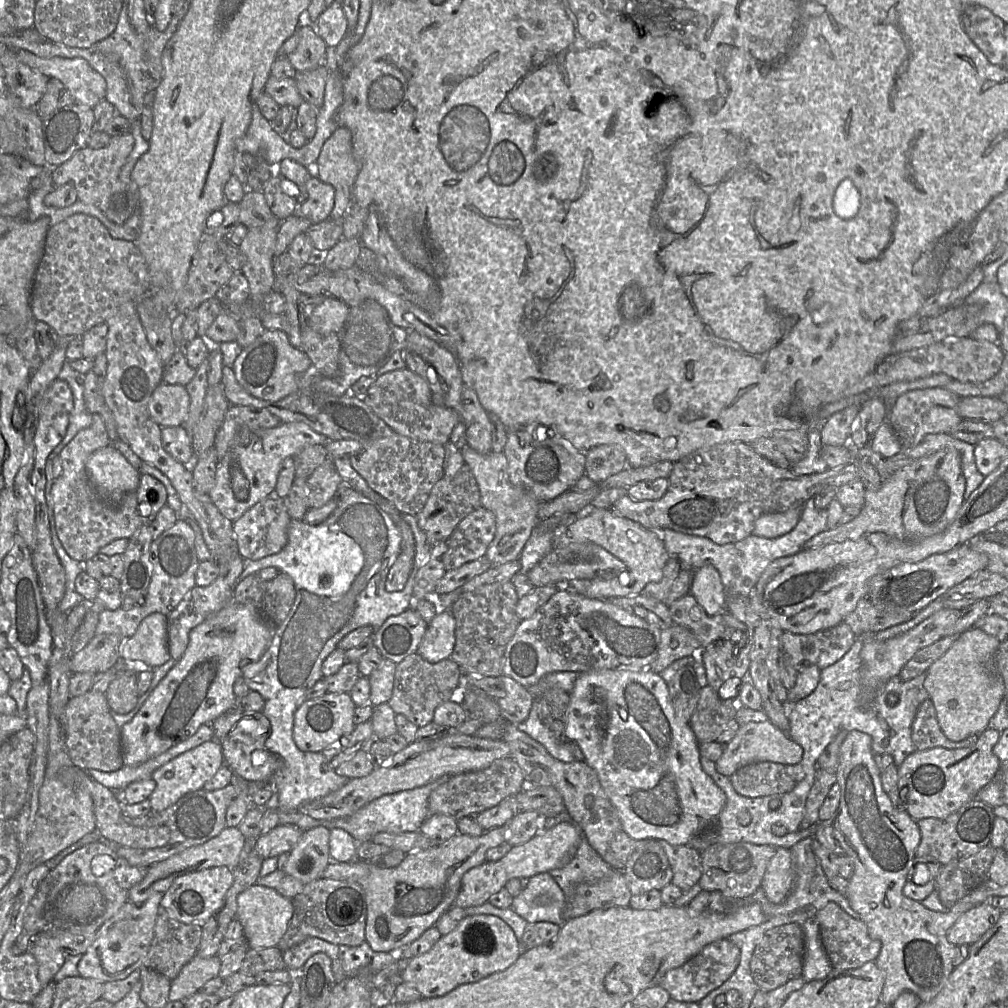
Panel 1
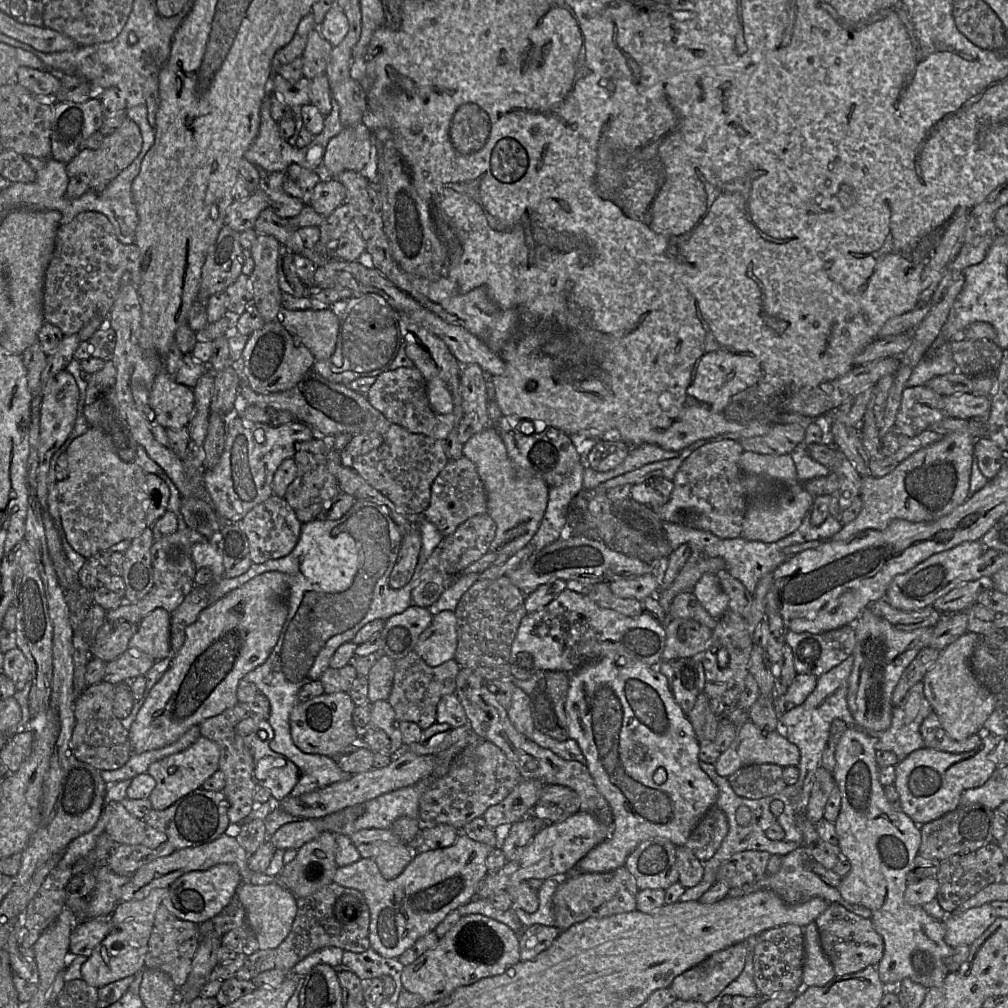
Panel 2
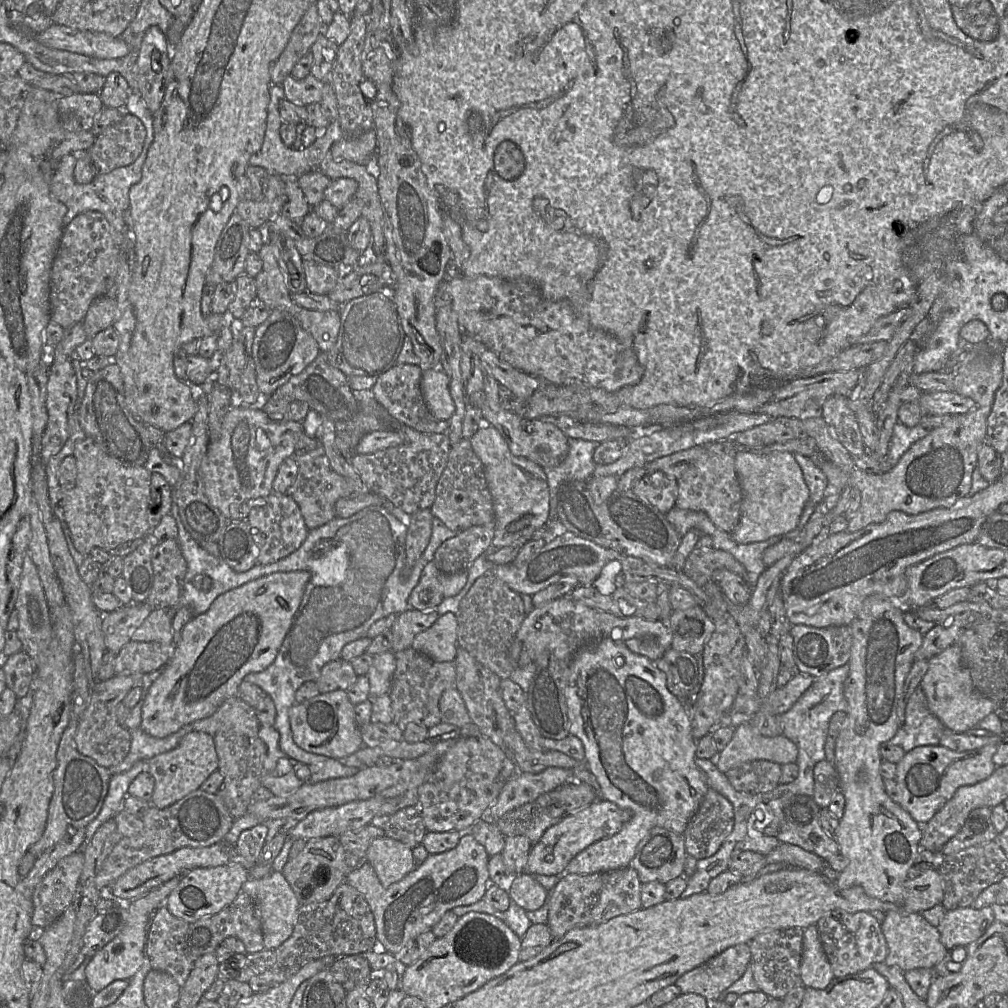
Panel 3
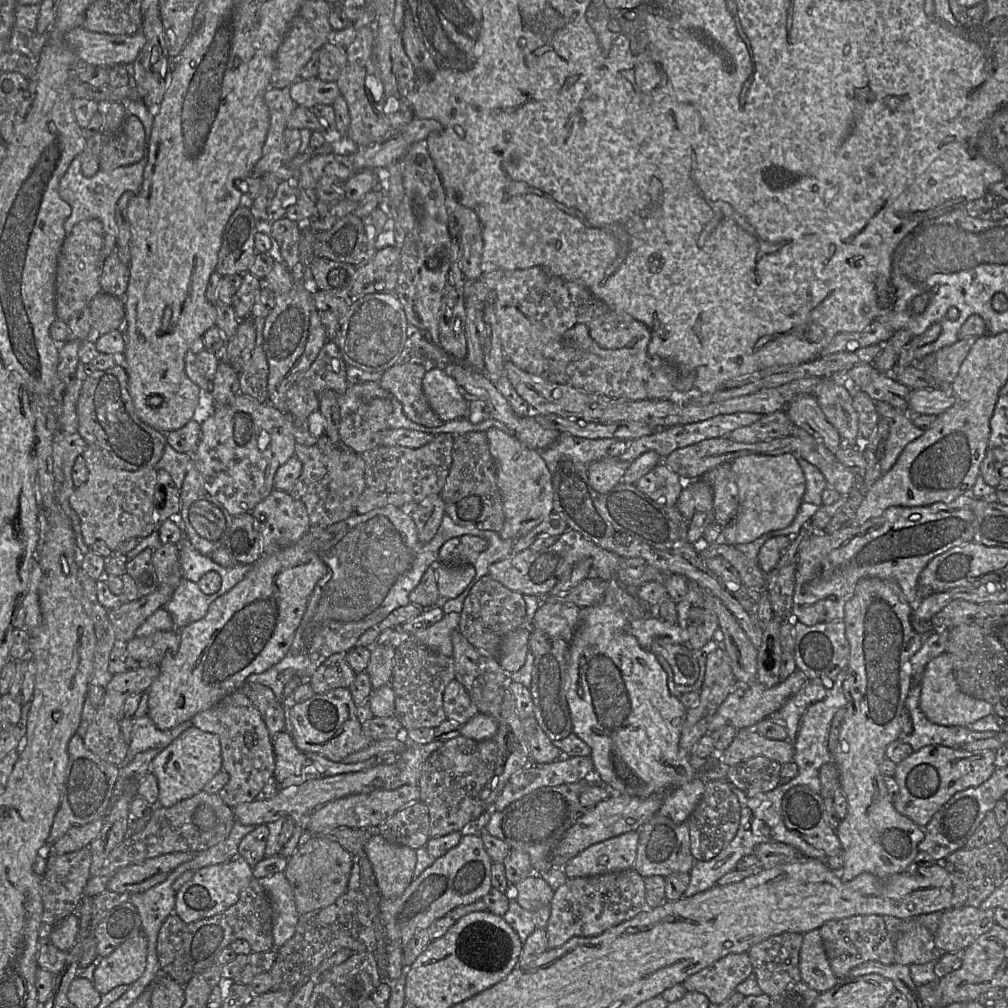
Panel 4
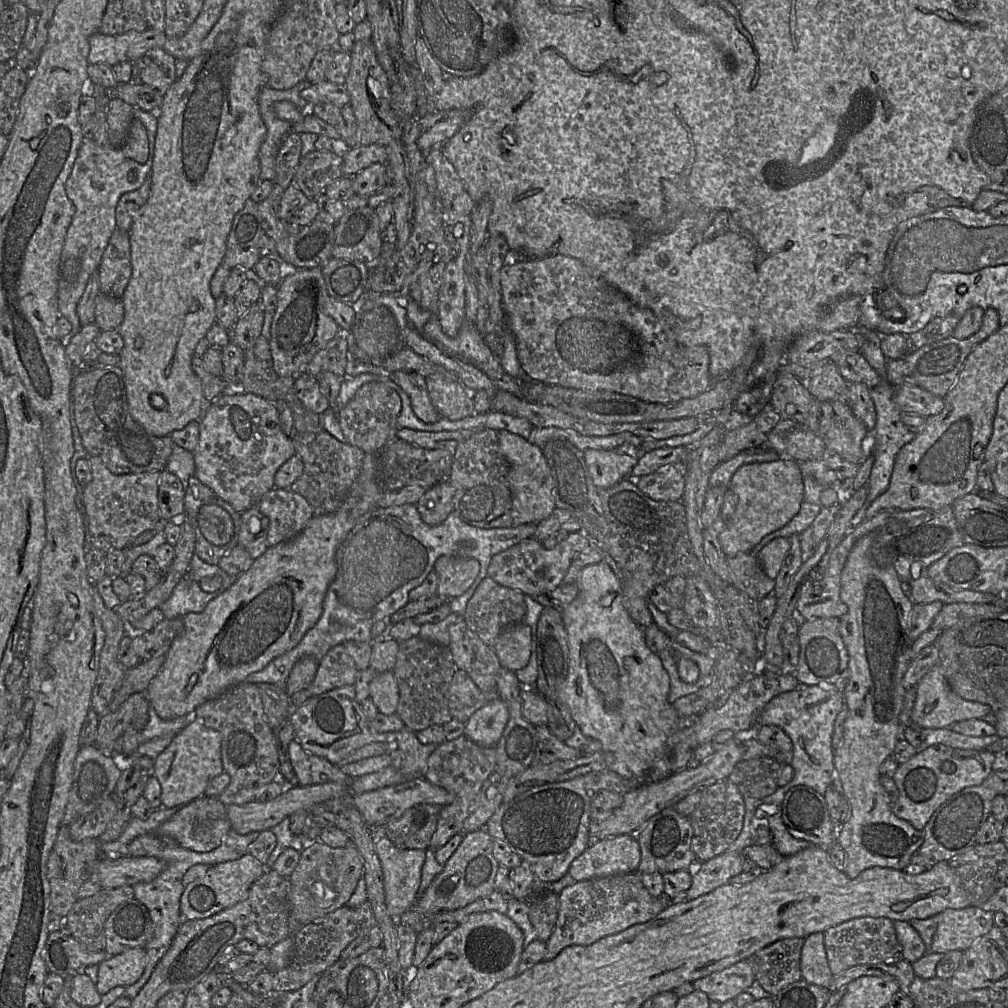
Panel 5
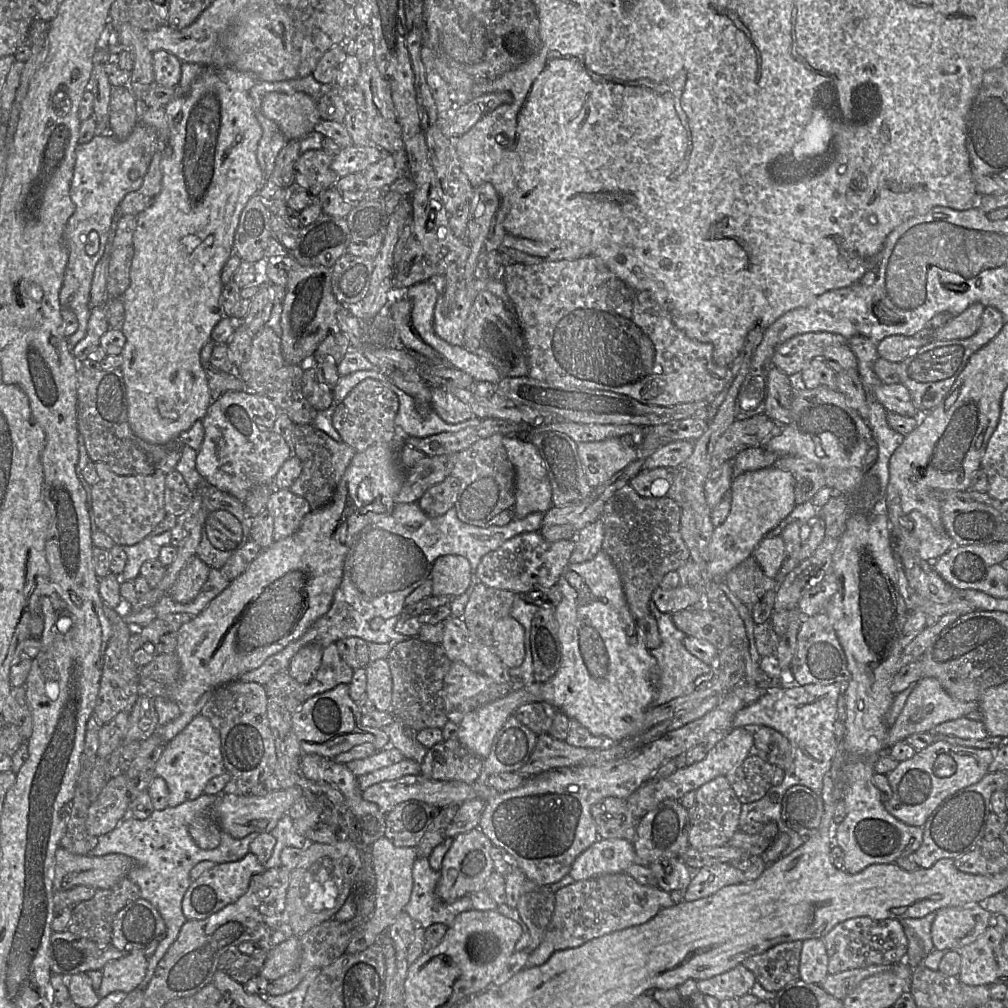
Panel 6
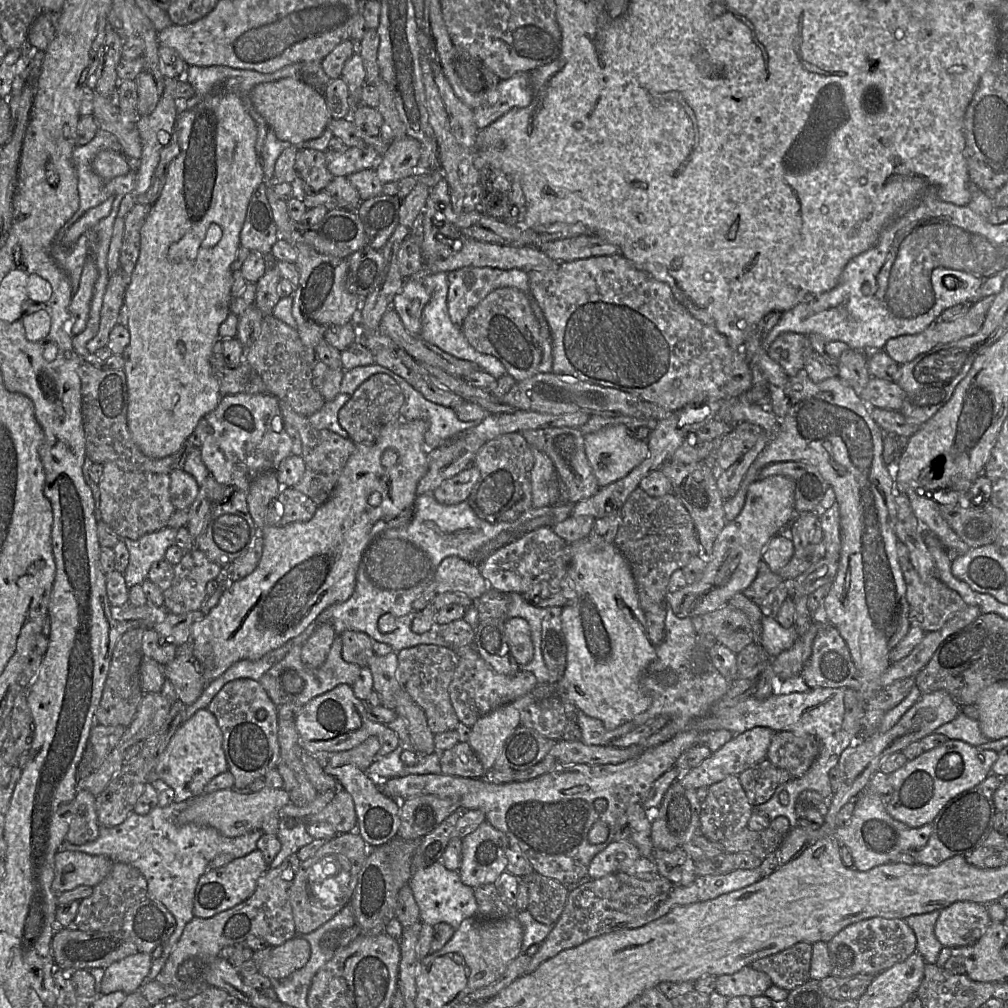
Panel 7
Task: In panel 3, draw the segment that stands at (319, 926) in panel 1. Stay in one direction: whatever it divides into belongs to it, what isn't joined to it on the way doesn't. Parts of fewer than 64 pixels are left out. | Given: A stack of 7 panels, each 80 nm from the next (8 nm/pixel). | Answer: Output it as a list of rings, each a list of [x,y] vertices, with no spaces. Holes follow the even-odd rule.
[[[346,882],[340,884],[331,897],[322,902],[300,905],[297,910],[296,924],[291,936],[275,949],[276,959],[271,971],[278,984],[287,981],[310,961],[324,956],[341,957],[360,954],[371,950],[378,943],[373,913],[364,896]]]

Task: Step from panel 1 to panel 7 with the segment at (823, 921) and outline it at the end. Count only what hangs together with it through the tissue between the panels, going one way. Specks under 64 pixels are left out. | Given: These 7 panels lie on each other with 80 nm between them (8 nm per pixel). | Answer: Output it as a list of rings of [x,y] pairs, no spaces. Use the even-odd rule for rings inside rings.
[[[873,917],[853,923],[839,931],[829,942],[831,973],[834,977],[857,974],[877,975],[916,952],[916,937],[903,919]]]

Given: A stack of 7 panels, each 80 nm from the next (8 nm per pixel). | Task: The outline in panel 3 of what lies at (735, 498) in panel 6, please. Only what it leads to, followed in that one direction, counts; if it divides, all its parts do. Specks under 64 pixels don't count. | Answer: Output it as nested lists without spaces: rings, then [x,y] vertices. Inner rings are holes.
[[[739,448],[735,457],[735,469],[742,489],[741,517],[739,524],[730,533],[734,541],[740,544],[762,542],[767,539],[794,530],[799,523],[804,508],[809,501],[809,489],[802,470],[790,452],[758,453]]]

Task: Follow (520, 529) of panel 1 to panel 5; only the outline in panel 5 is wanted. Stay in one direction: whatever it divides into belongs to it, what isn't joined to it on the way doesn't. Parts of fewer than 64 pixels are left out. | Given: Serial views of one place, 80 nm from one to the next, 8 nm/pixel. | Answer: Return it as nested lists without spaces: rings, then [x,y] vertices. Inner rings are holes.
[[[500,430],[498,441],[500,450],[510,465],[508,483],[512,500],[512,527],[538,524],[549,517],[556,508],[552,495],[553,478],[547,460],[540,448],[519,435]]]

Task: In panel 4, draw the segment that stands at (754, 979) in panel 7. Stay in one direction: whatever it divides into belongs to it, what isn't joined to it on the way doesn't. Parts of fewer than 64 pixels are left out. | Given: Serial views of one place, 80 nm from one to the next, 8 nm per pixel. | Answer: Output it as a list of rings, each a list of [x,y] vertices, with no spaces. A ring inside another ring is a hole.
[[[747,952],[731,953],[689,976],[682,984],[687,991],[700,992],[718,1005],[728,1000],[752,971]]]

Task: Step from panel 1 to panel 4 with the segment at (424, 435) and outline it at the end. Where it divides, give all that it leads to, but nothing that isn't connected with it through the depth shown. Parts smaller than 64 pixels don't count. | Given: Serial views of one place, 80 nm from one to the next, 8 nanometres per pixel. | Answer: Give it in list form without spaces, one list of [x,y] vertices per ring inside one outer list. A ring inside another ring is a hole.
[[[411,362],[396,364],[382,374],[379,385],[401,403],[407,418],[419,425],[435,428],[444,422],[431,409],[423,391],[427,367]]]

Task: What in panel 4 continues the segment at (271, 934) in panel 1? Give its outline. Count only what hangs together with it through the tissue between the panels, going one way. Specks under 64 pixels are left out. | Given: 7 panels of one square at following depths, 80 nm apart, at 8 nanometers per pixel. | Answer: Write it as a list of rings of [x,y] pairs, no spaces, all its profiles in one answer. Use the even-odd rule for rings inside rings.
[[[283,872],[258,879],[266,890],[273,909],[273,948],[280,948],[292,938],[299,919],[295,897]]]

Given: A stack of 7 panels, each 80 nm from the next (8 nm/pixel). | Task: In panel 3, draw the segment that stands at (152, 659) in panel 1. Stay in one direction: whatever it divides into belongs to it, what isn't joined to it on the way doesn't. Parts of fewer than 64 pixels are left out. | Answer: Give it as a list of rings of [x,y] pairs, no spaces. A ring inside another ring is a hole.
[[[156,608],[136,629],[133,641],[159,642],[164,645],[173,643],[172,618],[174,609]]]

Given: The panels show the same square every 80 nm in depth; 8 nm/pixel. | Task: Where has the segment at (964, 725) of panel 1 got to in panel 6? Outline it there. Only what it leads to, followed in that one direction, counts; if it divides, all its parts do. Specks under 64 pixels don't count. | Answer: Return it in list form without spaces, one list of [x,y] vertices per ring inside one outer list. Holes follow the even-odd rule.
[[[934,677],[922,678],[912,690],[896,722],[889,727],[887,734],[887,753],[897,742],[906,740],[917,733],[933,731],[938,725],[966,717],[970,712],[979,709],[977,702],[963,702],[951,696]]]

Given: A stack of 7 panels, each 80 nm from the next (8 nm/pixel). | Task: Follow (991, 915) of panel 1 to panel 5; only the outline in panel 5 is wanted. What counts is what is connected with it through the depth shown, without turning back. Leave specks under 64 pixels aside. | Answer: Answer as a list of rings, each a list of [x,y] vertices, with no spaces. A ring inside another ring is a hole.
[[[977,906],[944,910],[930,951],[944,954],[952,950],[966,950],[995,925],[994,914],[995,912],[985,911]]]

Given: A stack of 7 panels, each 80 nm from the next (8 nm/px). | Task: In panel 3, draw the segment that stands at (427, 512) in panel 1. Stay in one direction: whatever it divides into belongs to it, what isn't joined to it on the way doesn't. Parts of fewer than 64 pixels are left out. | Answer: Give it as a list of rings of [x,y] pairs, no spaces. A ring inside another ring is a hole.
[[[461,439],[451,447],[447,465],[436,486],[435,501],[430,509],[435,518],[457,533],[472,526],[494,526],[493,499],[488,489],[483,464],[473,451],[470,439]]]

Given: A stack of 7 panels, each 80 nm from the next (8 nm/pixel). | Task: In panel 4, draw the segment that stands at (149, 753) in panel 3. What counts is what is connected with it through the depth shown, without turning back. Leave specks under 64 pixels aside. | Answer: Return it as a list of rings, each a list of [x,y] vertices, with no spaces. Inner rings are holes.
[[[148,691],[142,692],[139,706],[134,714],[131,741],[128,748],[128,760],[148,749],[164,749],[192,726],[187,720],[168,730],[158,729],[148,716]]]

